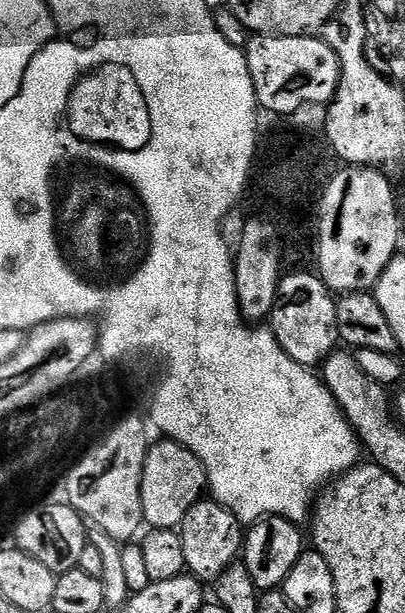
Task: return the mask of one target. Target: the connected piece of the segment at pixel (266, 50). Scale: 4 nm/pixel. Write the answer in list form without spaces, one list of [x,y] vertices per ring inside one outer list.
[[[258,35],[244,49],[248,71],[252,75],[254,90],[259,106],[265,112],[275,115],[287,113],[293,115],[309,104],[329,106],[338,93],[338,84],[342,81],[342,65],[338,62],[338,51],[333,44],[321,41],[318,35],[304,37],[272,37]]]

